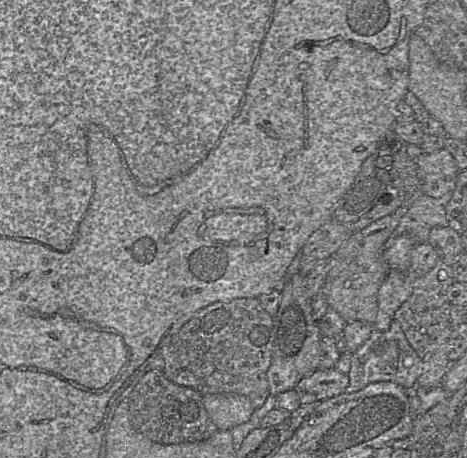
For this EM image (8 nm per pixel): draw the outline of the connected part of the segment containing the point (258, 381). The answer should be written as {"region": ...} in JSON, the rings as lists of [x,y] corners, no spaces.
{"region":[[[257,298],[215,302],[196,311],[161,348],[162,372],[175,384],[193,388],[202,395],[245,395],[258,409],[269,396],[267,371],[272,360],[273,342],[273,318]]]}

